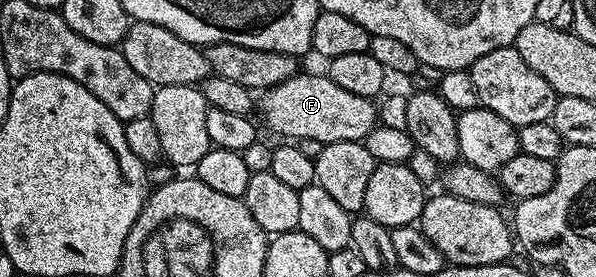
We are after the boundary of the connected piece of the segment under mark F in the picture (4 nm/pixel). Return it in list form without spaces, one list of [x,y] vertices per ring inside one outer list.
[[[299,74],[288,78],[288,82],[280,82],[280,86],[265,89],[260,96],[260,112],[262,108],[262,116],[272,131],[294,142],[316,138],[316,142],[323,145],[345,140],[365,141],[366,135],[380,120],[374,105],[373,99],[358,97],[336,86],[326,74]]]

